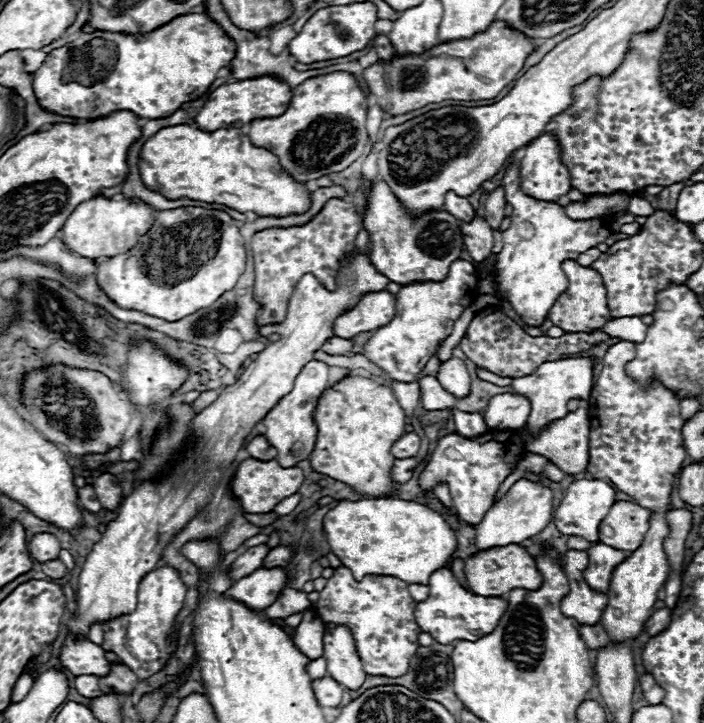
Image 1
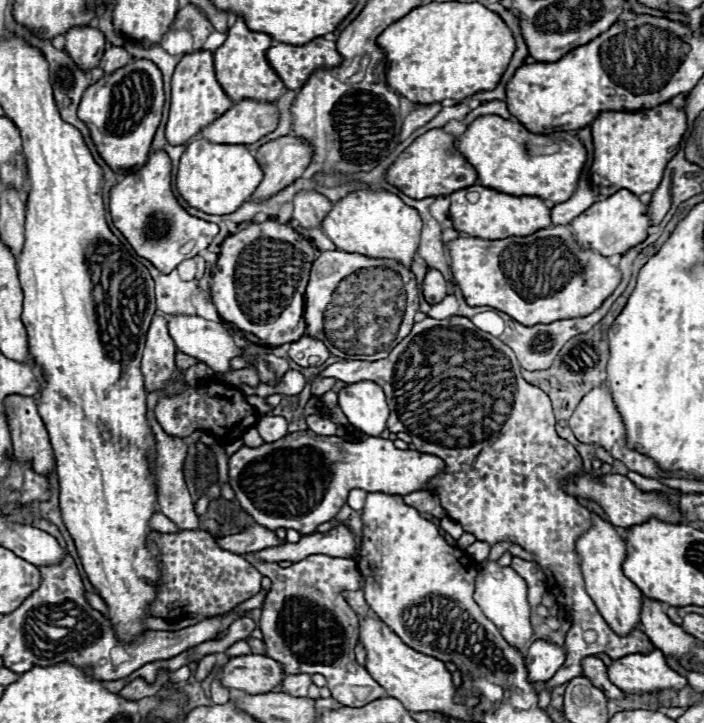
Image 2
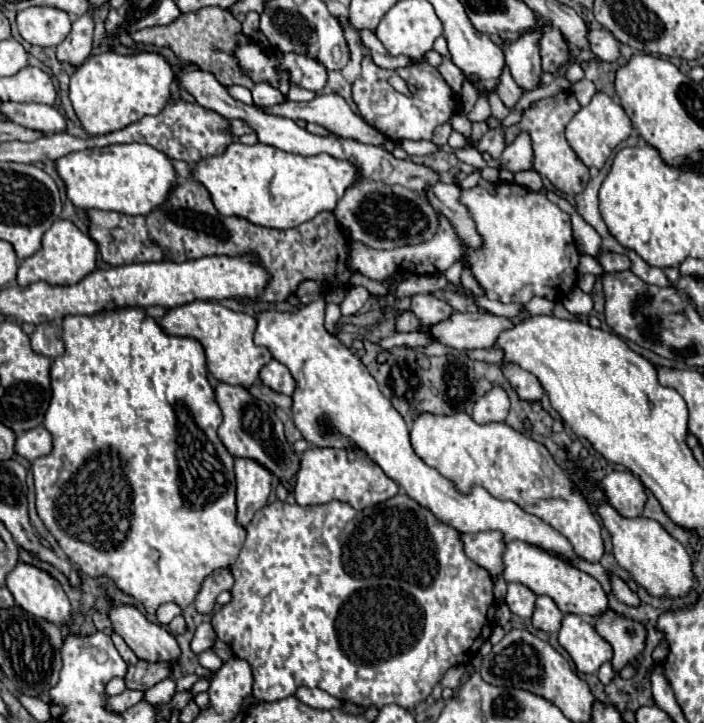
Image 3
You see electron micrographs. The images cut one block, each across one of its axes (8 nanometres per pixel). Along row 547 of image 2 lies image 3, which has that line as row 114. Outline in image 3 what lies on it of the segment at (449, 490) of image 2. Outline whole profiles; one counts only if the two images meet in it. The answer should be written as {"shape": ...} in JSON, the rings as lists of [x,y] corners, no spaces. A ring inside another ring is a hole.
{"shape":[[[558,92],[558,96],[552,98],[544,98],[538,100],[534,104],[530,104],[524,112],[518,124],[512,124],[504,130],[506,134],[506,144],[510,144],[510,140],[514,140],[514,136],[518,136],[518,132],[526,132],[532,138],[532,148],[534,148],[534,170],[548,178],[554,188],[562,194],[580,194],[588,180],[588,168],[576,158],[574,150],[568,146],[566,138],[564,138],[564,130],[566,124],[572,120],[572,116],[580,110],[580,104],[576,100],[576,96],[572,92]]]}

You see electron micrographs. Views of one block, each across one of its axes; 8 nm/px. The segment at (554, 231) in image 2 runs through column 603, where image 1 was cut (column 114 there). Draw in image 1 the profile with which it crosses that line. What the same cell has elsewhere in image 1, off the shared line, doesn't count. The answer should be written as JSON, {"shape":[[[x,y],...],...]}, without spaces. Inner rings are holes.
{"shape":[[[188,206],[158,210],[152,230],[132,250],[96,266],[96,280],[102,292],[120,308],[174,322],[212,306],[224,292],[234,288],[244,266],[246,250],[236,220],[220,210]]]}

